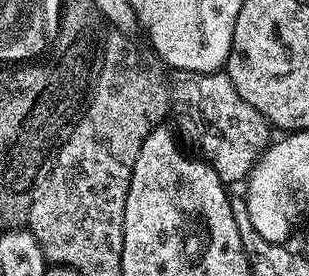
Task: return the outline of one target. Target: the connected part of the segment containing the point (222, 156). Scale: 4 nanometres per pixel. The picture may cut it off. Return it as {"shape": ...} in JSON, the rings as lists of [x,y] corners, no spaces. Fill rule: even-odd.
{"shape":[[[224,71],[189,74],[176,81],[171,92],[171,104],[181,115],[187,131],[201,147],[200,155],[219,174],[227,186],[246,179],[271,143],[271,125],[251,102],[243,102]]]}

